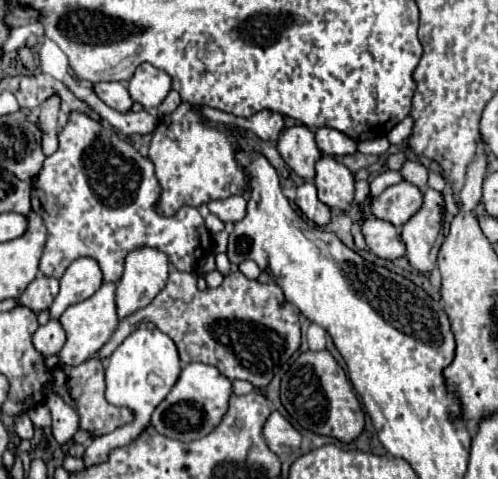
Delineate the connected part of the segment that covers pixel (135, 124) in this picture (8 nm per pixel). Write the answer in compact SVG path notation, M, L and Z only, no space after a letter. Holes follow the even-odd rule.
M97 97L97 113L101 115L101 119L109 121L115 129L119 129L123 135L145 135L151 133L157 127L157 115L149 113L149 111L141 111L143 107L139 107L139 103L131 105L131 111L139 111L139 113L119 113L111 107L107 107L99 97ZM103 105L103 107L101 107ZM101 109L101 111L99 111Z

